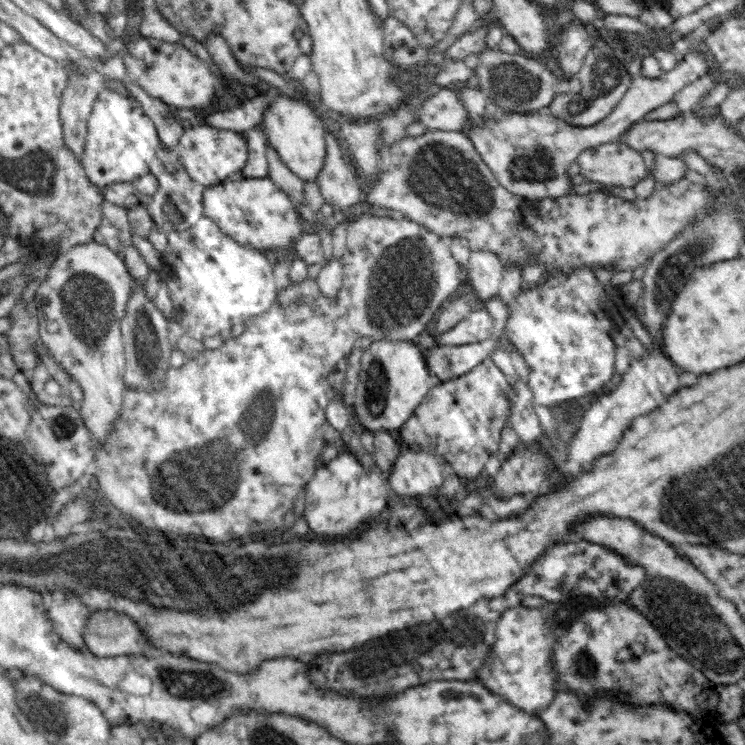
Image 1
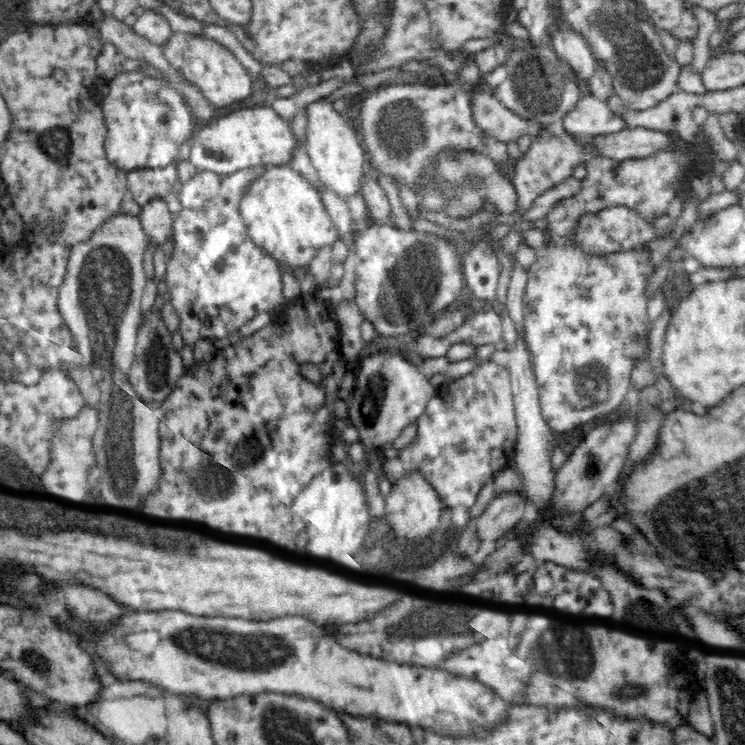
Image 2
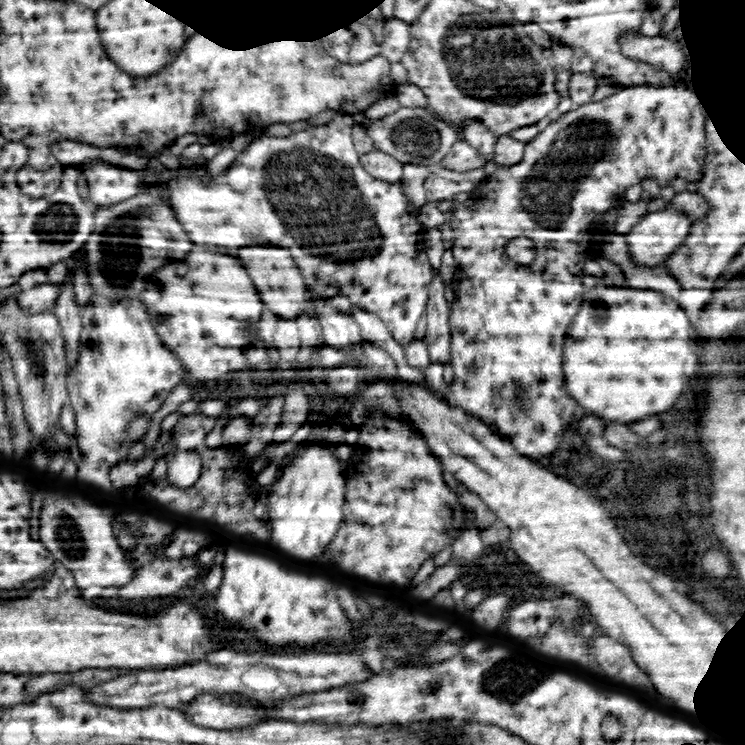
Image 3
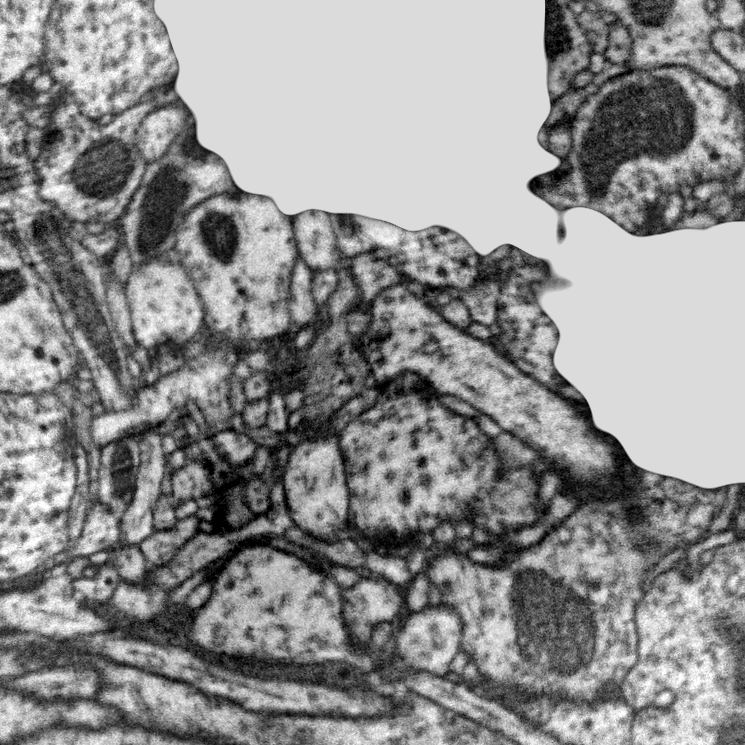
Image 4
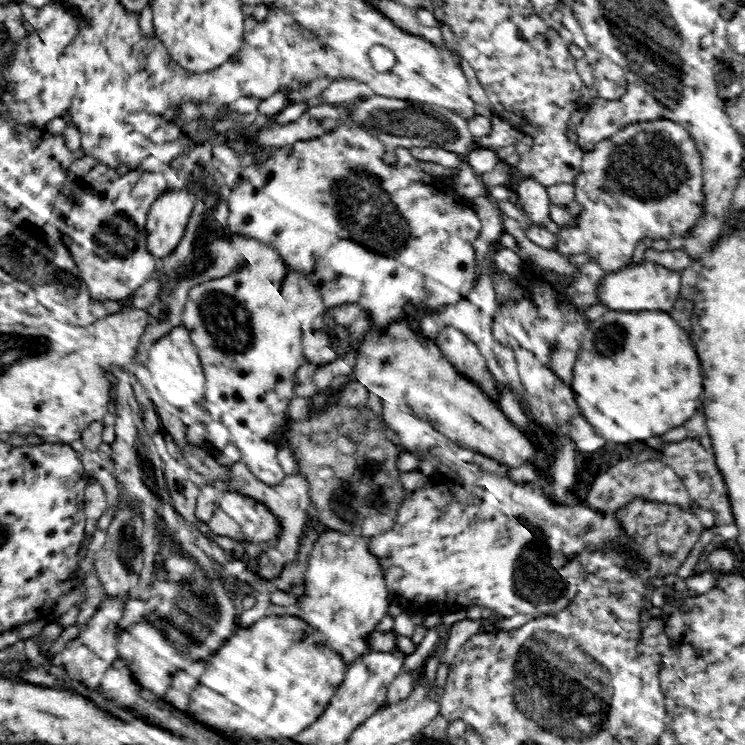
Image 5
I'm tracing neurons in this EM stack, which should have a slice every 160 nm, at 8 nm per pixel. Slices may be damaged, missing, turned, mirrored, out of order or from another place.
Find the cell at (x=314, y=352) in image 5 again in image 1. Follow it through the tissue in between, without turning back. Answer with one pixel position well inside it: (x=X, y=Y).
(x=297, y=132)

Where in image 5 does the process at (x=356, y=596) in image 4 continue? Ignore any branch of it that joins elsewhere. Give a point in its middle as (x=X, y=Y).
(x=367, y=682)

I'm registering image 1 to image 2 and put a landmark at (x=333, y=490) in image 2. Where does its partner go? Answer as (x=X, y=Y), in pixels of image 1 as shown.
(x=337, y=491)

